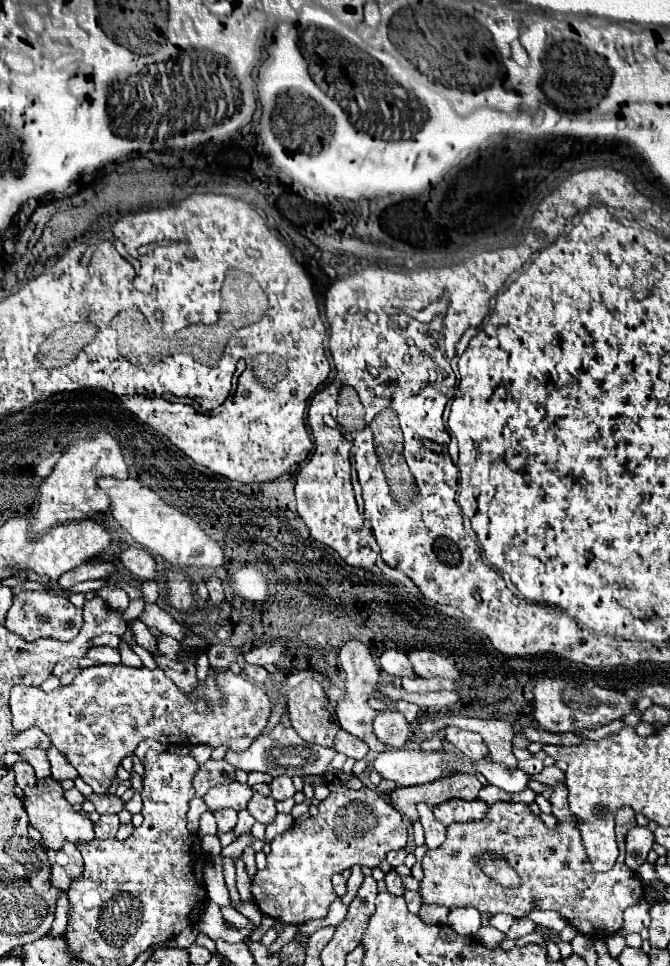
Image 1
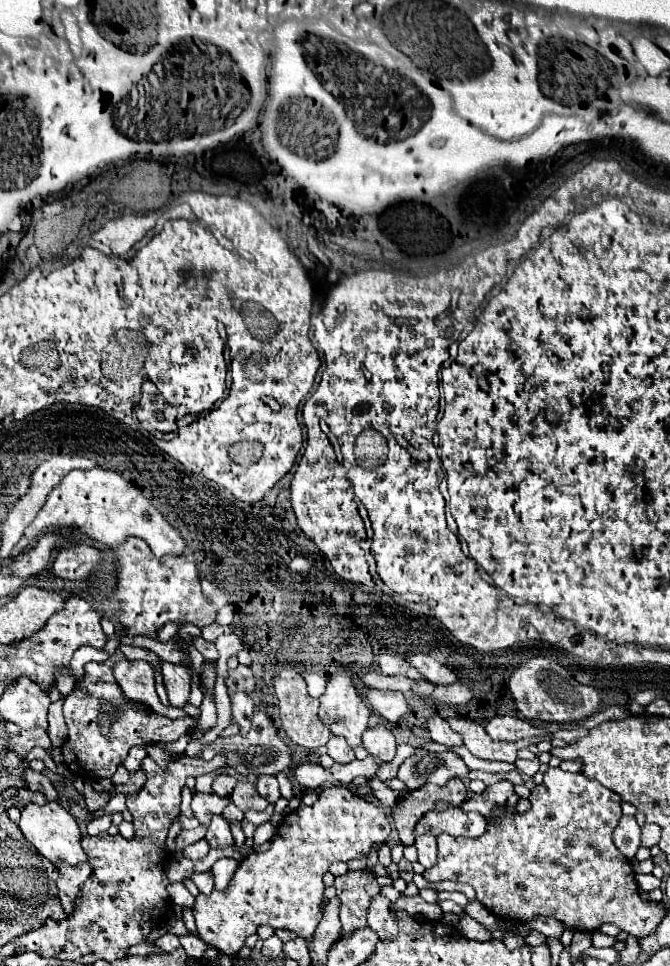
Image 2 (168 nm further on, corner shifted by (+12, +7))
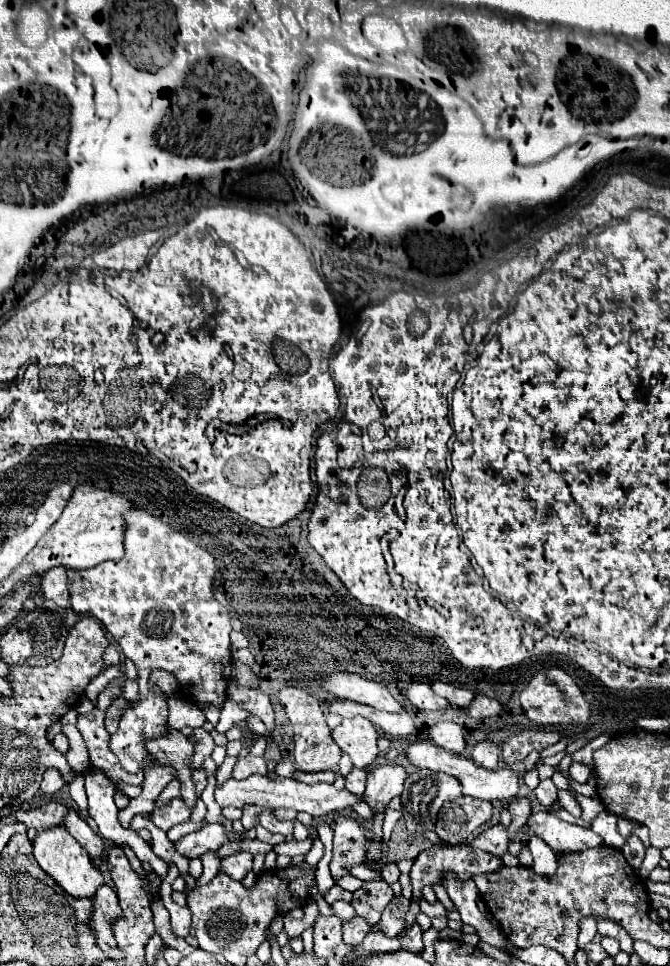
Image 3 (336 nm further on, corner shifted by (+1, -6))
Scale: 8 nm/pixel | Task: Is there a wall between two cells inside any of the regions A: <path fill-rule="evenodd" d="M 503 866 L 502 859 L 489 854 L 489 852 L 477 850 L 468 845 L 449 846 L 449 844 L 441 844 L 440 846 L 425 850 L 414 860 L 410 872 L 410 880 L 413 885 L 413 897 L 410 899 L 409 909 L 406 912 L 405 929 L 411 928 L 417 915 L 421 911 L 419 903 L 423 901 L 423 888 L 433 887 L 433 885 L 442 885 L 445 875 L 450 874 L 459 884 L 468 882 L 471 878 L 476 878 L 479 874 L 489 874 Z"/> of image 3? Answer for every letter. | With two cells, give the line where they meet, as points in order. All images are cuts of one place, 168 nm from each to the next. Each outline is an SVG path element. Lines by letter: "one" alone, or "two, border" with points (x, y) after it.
A: one

